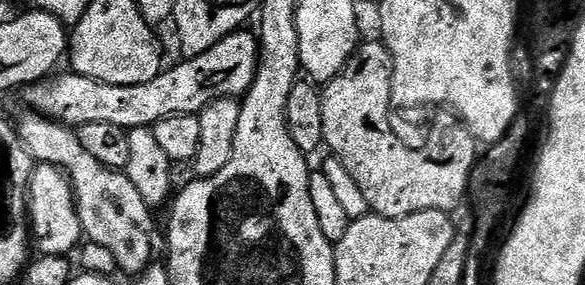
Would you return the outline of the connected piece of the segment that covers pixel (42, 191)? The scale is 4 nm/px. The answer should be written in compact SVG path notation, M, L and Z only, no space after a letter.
M37 163L32 170L32 181L28 184L28 203L30 205L30 232L34 237L34 248L40 256L63 256L71 257L81 247L85 239L80 215L76 209L76 195L72 192L72 183L68 175L53 164Z

